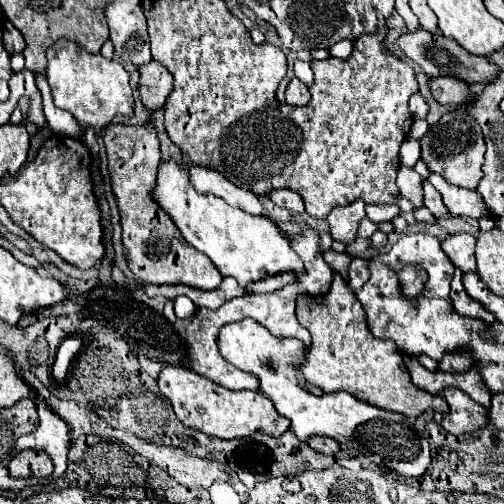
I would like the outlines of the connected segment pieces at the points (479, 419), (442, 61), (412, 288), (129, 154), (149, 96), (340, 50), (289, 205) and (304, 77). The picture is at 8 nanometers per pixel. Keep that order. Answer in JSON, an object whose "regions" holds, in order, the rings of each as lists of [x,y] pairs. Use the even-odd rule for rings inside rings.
{"regions":[[[[447,387],[443,397],[449,403],[449,413],[443,417],[443,429],[453,435],[471,433],[475,429],[483,429],[489,423],[487,407],[475,403],[467,393],[459,391],[457,387]]],[[[419,29],[415,33],[407,33],[403,37],[399,37],[397,45],[403,49],[403,53],[415,61],[417,65],[423,67],[423,71],[429,77],[457,77],[469,85],[473,83],[493,83],[499,77],[499,67],[495,63],[491,63],[487,57],[477,57],[467,53],[461,45],[457,45],[457,41],[451,41],[447,37],[443,37],[441,33],[429,33],[425,29]]],[[[405,265],[403,269],[397,269],[397,279],[401,293],[405,297],[411,297],[411,301],[415,301],[415,297],[423,291],[427,283],[427,273],[421,265]]],[[[109,125],[103,135],[109,159],[111,189],[121,213],[123,245],[129,261],[129,269],[143,283],[153,285],[189,285],[203,291],[213,291],[221,285],[223,275],[209,257],[191,247],[175,223],[151,201],[151,185],[155,185],[157,167],[161,161],[161,149],[157,133],[151,125],[131,127],[131,125]],[[125,153],[125,155],[119,155]]],[[[151,61],[139,67],[141,73],[141,99],[149,111],[163,107],[167,95],[173,89],[173,77],[159,61]]],[[[341,41],[339,45],[329,47],[329,55],[337,59],[347,59],[353,53],[353,41]]],[[[275,189],[269,193],[269,199],[279,205],[279,207],[285,207],[289,211],[295,211],[295,213],[303,213],[305,211],[305,205],[303,205],[303,199],[291,191],[291,189]]],[[[295,61],[295,75],[305,85],[313,83],[313,71],[311,71],[311,65],[307,61]]]]}

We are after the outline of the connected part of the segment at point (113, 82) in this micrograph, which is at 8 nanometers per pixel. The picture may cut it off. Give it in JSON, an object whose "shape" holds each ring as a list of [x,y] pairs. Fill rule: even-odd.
{"shape":[[[59,39],[53,47],[49,47],[47,61],[47,79],[53,103],[55,107],[73,113],[81,131],[93,129],[99,137],[117,115],[129,115],[133,111],[133,93],[129,85],[131,77],[119,61],[105,59],[101,53],[91,55],[69,39]]]}

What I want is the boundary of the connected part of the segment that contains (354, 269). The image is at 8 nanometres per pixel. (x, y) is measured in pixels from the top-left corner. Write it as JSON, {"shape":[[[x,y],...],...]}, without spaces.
{"shape":[[[353,257],[351,265],[349,265],[349,277],[351,277],[351,287],[357,291],[365,281],[361,277],[371,277],[369,273],[369,261],[361,259],[361,257]]]}

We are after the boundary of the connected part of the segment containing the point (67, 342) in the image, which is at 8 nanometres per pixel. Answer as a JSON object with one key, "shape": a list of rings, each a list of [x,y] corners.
{"shape":[[[67,337],[63,339],[59,351],[57,351],[57,359],[55,359],[55,365],[53,365],[53,379],[55,381],[65,381],[67,373],[69,373],[69,367],[71,367],[71,361],[73,357],[77,355],[77,351],[83,347],[83,341],[79,337]]]}

